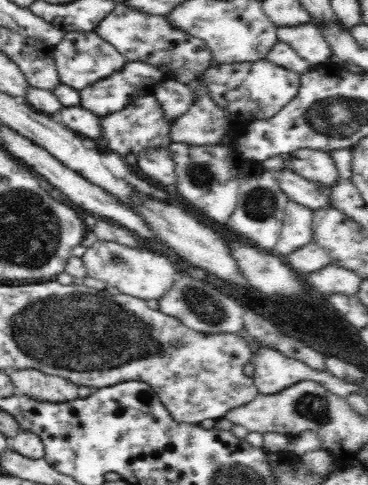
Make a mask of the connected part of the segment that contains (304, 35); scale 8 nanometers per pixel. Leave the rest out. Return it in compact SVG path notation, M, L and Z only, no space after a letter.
M313 23L290 28L279 27L279 36L281 42L288 44L314 67L330 64L336 56L325 32Z

